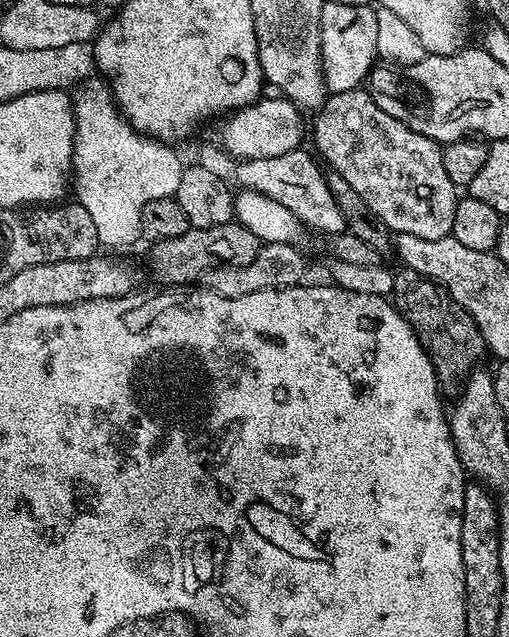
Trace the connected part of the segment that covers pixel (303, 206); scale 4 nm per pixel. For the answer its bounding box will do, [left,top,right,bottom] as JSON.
[236,150,345,238]

